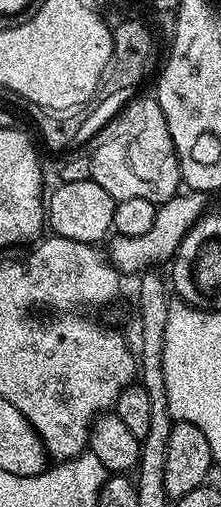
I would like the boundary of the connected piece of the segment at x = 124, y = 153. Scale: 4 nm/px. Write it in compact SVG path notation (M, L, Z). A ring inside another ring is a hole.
M149 95L149 97L137 97L134 101L129 101L122 107L121 113L114 112L108 122L106 122L104 128L96 134L95 142L97 146L94 147L93 153L89 157L91 163L91 171L89 172L91 180L95 183L99 183L99 187L103 187L103 191L107 191L107 195L113 197L114 202L122 201L123 199L147 199L154 203L164 203L171 200L172 197L176 197L179 190L182 188L183 182L181 180L181 168L179 167L179 159L177 158L177 152L175 151L175 143L171 139L171 133L167 131L167 121L163 115L163 111L159 107L156 96Z

